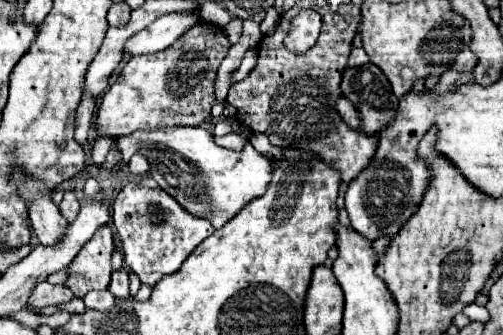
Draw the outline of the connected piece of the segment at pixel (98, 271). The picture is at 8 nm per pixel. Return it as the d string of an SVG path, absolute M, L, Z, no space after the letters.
M102 225L94 237L82 247L82 251L66 267L68 279L66 285L74 291L76 297L84 297L92 289L106 289L112 273L112 229Z

